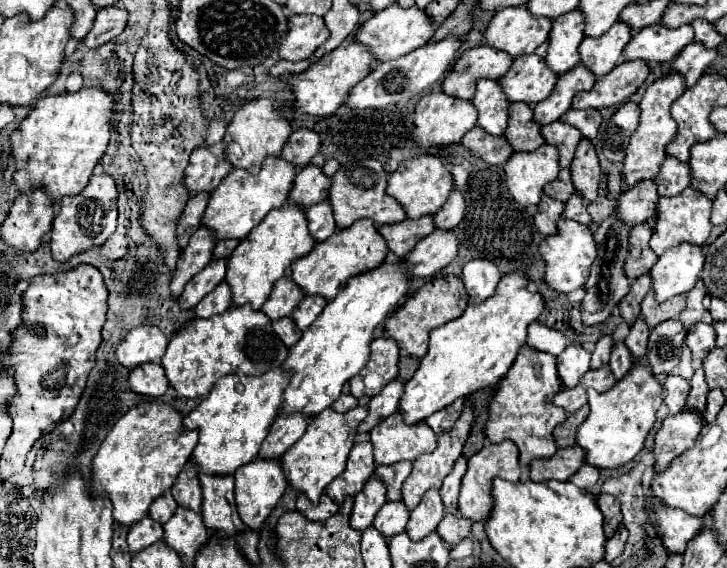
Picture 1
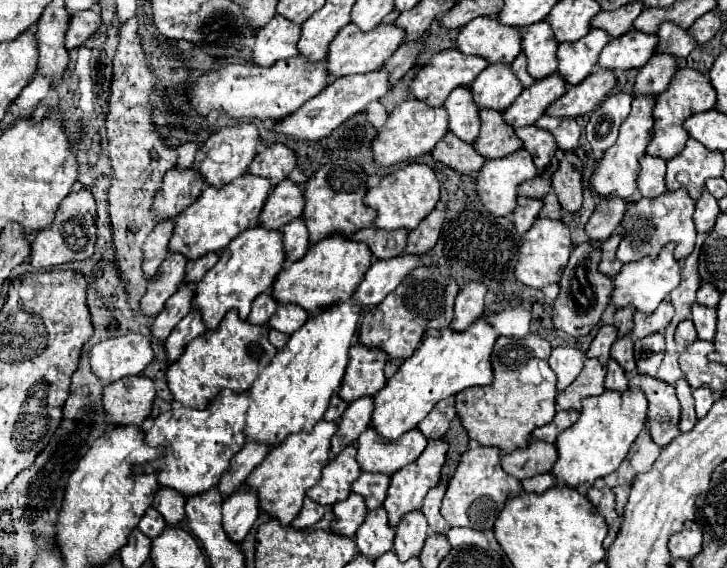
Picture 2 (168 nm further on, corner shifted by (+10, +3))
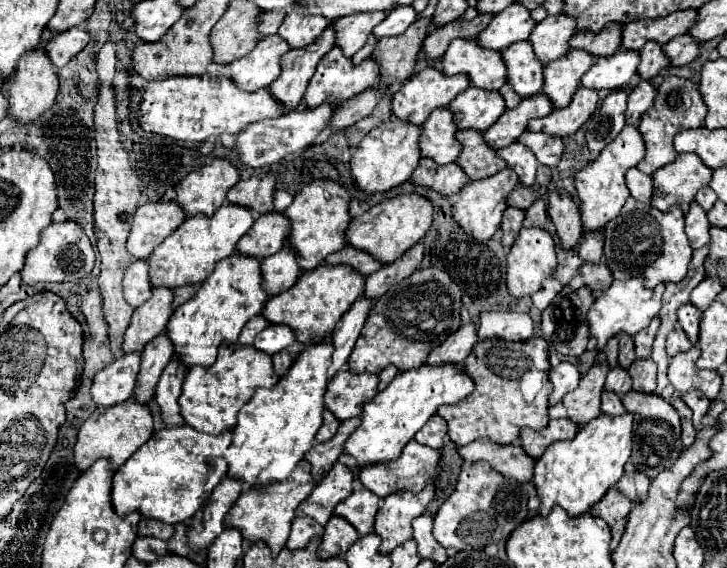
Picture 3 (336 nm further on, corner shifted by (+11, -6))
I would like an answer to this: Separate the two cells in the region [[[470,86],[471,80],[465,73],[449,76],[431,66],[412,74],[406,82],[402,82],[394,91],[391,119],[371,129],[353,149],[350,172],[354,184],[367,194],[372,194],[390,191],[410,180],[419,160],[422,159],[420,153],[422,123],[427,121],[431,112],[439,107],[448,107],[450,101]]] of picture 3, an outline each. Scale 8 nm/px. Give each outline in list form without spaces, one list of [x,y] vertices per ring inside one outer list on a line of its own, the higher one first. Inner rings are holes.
[[[427,66],[423,71],[412,74],[406,82],[402,82],[394,91],[392,98],[392,116],[409,121],[415,125],[422,125],[435,109],[448,107],[459,93],[467,90],[471,86],[471,80],[465,73],[458,75],[447,75],[435,67]]]
[[[394,116],[371,129],[352,152],[350,172],[354,184],[367,194],[372,194],[390,191],[410,180],[419,160],[422,159],[420,153],[421,136],[422,125],[415,125]]]

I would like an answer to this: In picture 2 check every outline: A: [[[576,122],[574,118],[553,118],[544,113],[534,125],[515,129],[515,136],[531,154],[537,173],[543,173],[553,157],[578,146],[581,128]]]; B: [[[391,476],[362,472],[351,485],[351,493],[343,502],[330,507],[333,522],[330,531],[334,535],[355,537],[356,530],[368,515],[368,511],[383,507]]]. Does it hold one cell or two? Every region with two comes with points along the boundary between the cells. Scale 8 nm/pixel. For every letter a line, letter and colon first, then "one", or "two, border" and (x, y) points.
A: two, border (532, 125), (544, 129), (553, 138), (560, 152)
B: two, border (351, 493), (354, 492), (362, 500), (367, 511)

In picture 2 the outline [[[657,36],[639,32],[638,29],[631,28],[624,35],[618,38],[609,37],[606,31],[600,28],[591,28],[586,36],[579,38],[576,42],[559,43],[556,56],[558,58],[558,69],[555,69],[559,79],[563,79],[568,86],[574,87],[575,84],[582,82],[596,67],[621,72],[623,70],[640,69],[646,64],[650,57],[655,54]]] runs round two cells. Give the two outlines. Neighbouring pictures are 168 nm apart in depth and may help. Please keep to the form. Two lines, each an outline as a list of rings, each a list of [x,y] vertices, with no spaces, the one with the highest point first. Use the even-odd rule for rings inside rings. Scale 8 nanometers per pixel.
[[[631,28],[624,35],[610,39],[598,57],[599,67],[613,72],[640,69],[655,54],[657,36]]]
[[[591,28],[586,36],[576,42],[559,43],[556,52],[558,58],[556,75],[571,87],[582,82],[599,67],[598,57],[610,39],[606,31]]]

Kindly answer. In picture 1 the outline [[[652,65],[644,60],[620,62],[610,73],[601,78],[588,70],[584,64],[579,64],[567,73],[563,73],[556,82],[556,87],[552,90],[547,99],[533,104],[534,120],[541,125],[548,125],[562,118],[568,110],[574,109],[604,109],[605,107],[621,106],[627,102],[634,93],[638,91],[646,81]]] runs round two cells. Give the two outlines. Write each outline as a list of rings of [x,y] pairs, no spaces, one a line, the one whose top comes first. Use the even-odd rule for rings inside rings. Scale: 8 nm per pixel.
[[[623,60],[610,73],[597,78],[592,89],[579,91],[572,100],[572,108],[600,110],[621,106],[644,84],[651,68],[644,60]]]
[[[579,64],[567,73],[563,73],[556,82],[547,99],[533,104],[534,120],[541,125],[548,125],[562,118],[564,113],[572,110],[572,100],[579,91],[589,91],[594,87],[597,75],[588,70],[584,64]]]

